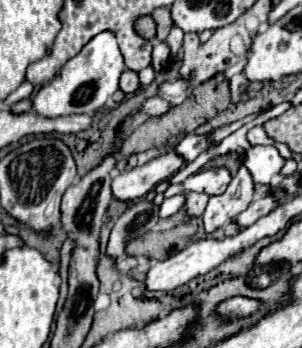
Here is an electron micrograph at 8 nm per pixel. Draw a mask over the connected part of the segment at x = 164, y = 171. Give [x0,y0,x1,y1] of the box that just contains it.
[112,151,182,201]

